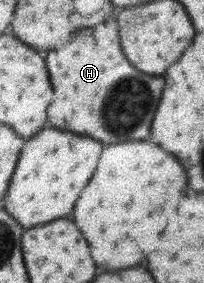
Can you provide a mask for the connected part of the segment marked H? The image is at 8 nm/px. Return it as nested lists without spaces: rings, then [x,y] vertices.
[[[108,19],[98,27],[76,33],[66,45],[56,47],[46,59],[52,75],[52,85],[56,87],[56,103],[52,103],[50,107],[50,121],[54,127],[76,131],[82,135],[92,135],[94,139],[100,139],[104,143],[120,143],[150,137],[152,121],[158,111],[166,81],[162,77],[152,77],[138,71],[126,59],[120,45],[120,25],[116,19]]]

